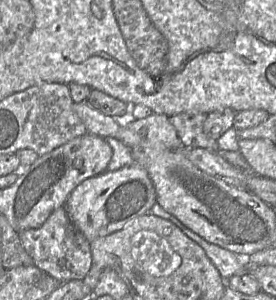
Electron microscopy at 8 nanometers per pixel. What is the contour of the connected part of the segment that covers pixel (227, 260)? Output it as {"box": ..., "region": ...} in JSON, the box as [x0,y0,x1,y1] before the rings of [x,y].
{"box":[149,203,249,280],"region":[[[157,203],[152,206],[149,213],[170,221],[176,225],[188,238],[197,243],[205,251],[207,257],[216,267],[224,280],[228,280],[234,275],[247,272],[249,268],[249,255],[236,254],[206,241],[201,236],[188,229],[177,218],[165,211]]]}

